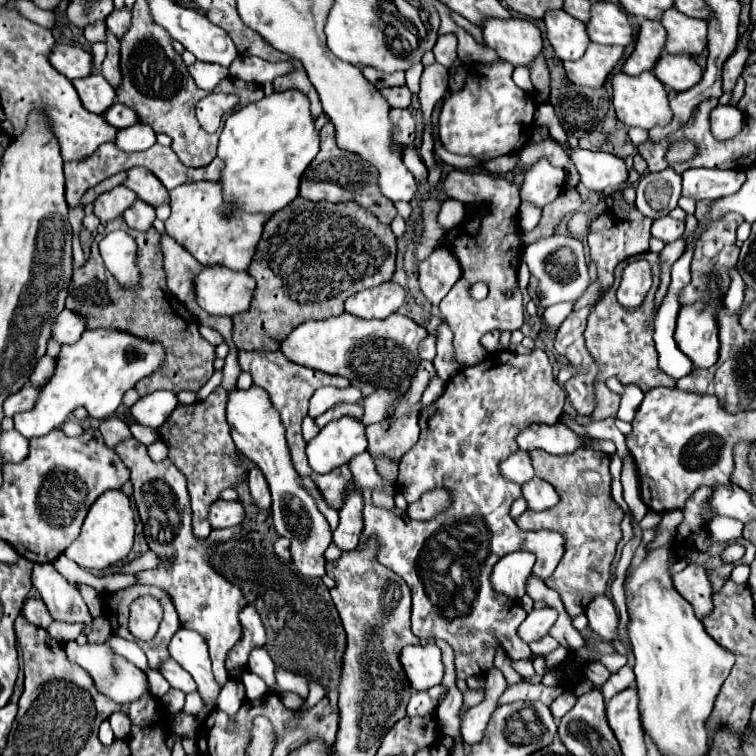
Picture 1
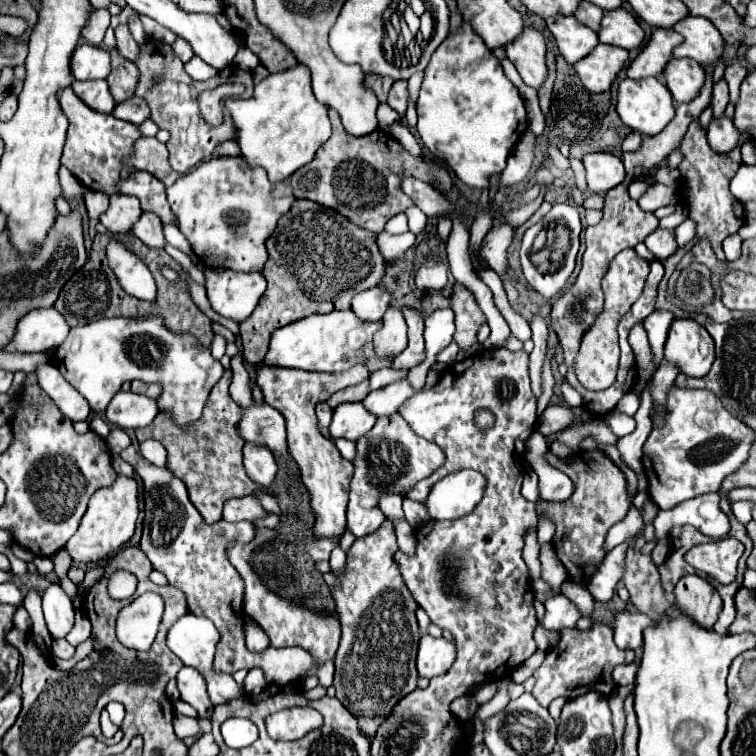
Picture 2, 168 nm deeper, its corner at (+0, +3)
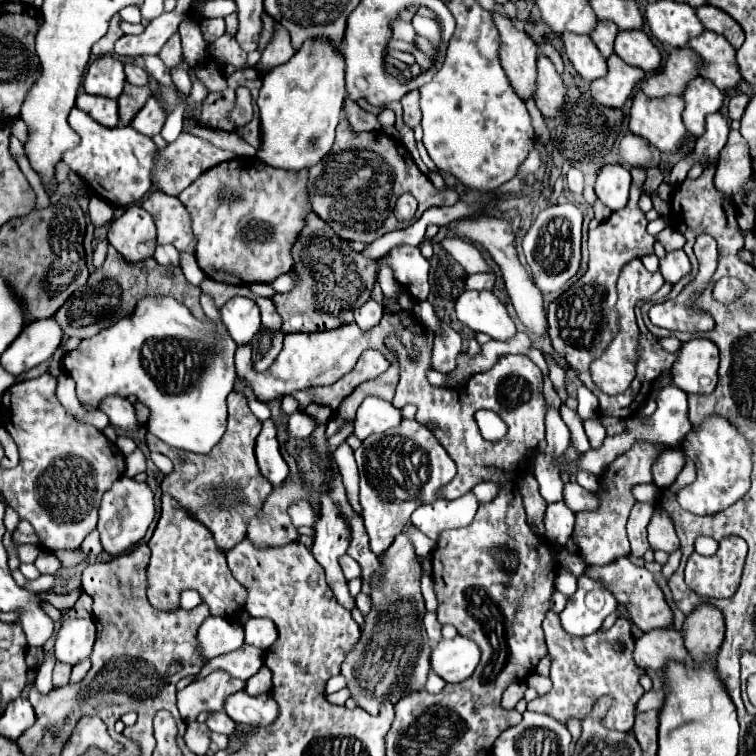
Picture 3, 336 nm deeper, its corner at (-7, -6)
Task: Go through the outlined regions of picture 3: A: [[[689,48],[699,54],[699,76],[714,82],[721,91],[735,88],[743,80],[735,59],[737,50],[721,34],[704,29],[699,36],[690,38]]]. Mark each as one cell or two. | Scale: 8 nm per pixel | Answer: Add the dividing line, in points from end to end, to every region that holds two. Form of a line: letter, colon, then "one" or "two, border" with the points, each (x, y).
A: one

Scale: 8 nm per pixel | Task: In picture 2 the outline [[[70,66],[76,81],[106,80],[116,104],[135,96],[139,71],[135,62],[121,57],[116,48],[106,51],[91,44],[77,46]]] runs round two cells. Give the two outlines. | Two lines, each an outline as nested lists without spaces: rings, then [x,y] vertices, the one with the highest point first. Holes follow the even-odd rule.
[[[91,44],[77,46],[71,56],[70,66],[76,81],[106,80],[112,70],[110,51]]]
[[[116,48],[110,51],[110,57],[112,70],[106,81],[113,99],[118,104],[135,96],[140,74],[135,62],[121,57]]]

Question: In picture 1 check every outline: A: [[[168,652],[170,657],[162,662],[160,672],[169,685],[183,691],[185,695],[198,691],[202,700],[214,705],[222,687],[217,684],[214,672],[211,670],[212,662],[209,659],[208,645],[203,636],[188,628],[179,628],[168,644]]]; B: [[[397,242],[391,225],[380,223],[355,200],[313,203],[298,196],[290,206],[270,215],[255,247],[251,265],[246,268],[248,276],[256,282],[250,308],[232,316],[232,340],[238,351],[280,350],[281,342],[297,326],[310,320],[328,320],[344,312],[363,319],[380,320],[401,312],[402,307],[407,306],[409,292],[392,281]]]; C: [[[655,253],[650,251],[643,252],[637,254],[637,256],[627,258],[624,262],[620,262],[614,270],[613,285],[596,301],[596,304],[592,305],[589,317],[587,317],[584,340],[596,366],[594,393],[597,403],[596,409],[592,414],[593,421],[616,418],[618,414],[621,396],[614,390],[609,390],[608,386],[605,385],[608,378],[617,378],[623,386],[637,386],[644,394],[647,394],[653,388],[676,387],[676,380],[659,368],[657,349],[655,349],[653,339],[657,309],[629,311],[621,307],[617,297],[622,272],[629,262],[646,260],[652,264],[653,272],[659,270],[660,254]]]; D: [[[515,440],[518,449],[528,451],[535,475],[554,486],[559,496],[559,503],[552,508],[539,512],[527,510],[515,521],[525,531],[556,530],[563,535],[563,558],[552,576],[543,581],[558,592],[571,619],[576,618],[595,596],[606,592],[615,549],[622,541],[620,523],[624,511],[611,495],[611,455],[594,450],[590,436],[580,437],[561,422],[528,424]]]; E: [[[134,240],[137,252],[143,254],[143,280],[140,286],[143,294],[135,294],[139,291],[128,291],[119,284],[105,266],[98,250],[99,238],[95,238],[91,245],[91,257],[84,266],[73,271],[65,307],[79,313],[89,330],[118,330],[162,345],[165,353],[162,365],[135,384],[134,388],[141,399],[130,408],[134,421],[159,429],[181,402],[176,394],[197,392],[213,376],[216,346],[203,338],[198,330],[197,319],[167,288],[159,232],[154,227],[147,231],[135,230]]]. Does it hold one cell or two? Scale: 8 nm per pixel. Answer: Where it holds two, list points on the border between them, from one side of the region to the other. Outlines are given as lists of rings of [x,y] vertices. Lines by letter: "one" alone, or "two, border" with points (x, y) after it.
A: two, border (169, 657), (173, 658), (191, 676), (196, 690)
B: two, border (391, 281), (383, 281), (353, 293), (343, 303), (345, 311)
C: one
D: two, border (584, 437), (583, 443), (568, 453), (553, 454), (539, 448), (528, 451)
E: two, border (175, 394), (170, 390), (157, 390), (141, 397)

